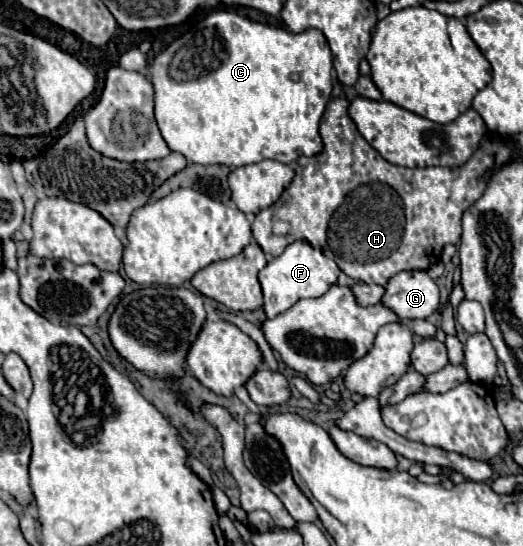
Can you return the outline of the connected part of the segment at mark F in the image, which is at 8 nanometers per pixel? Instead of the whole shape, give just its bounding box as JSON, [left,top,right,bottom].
[258,241,340,319]

